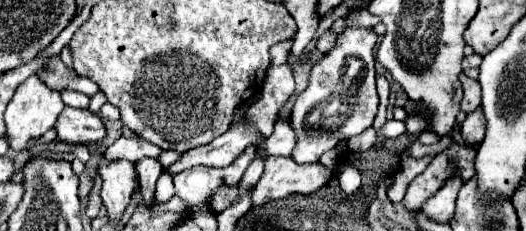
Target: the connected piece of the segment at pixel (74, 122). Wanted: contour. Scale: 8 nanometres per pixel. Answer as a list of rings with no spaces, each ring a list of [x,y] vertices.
[[[71,106],[63,108],[53,128],[59,140],[77,144],[97,144],[105,136],[105,126],[97,114]]]

